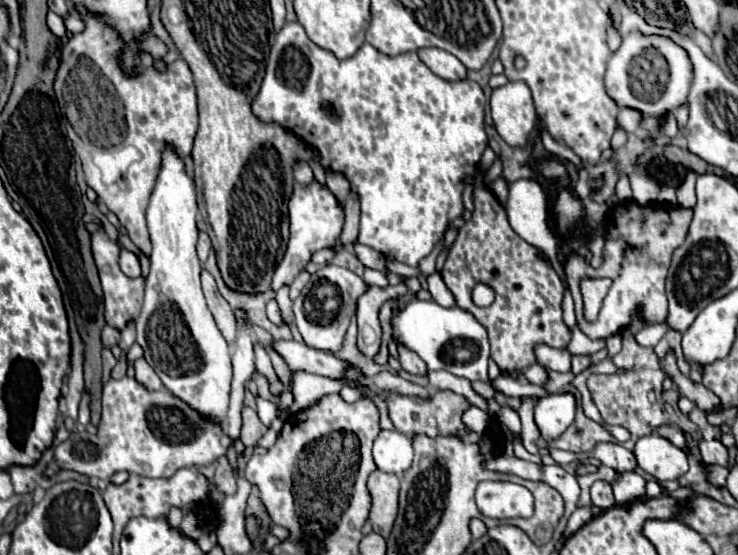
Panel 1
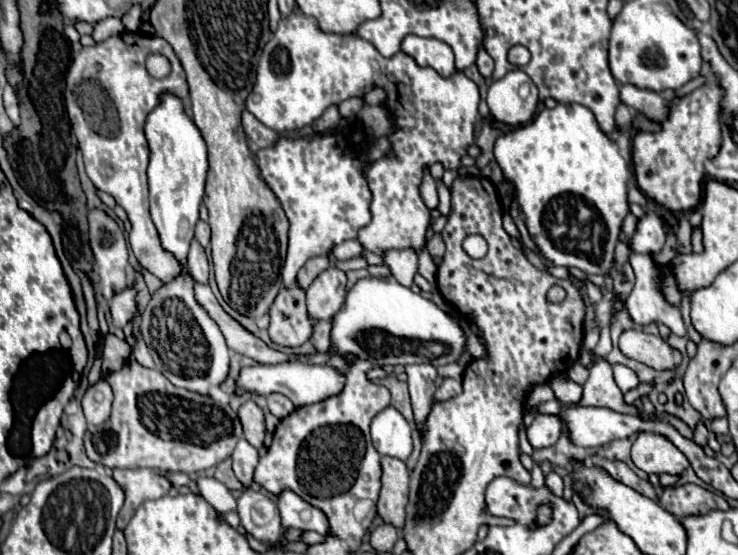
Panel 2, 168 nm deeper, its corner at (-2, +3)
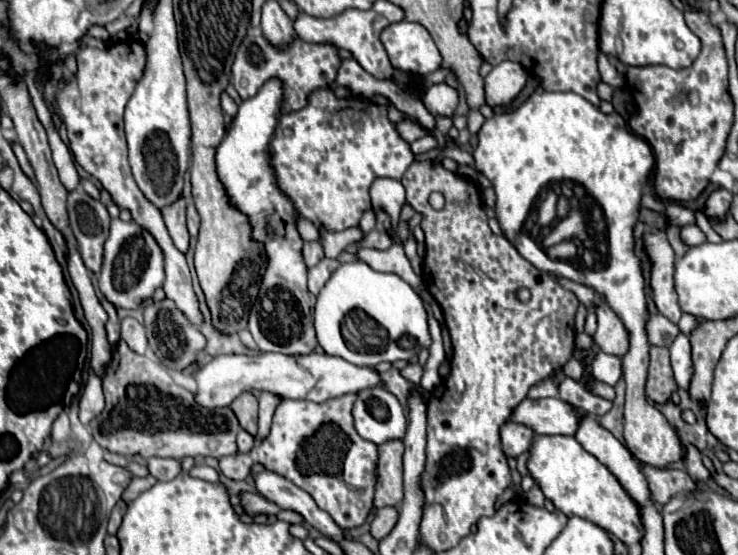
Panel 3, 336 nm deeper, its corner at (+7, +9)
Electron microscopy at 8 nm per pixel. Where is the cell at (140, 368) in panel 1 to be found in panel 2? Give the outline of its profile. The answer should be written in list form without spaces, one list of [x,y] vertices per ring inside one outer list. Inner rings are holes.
[[[138,339],[138,343],[134,345],[134,357],[136,357],[136,361],[140,363],[140,365],[144,365],[144,367],[154,367],[154,361],[152,361],[152,357],[150,357],[150,353],[148,353],[148,349],[146,349],[146,345],[144,345],[144,341],[142,339]]]

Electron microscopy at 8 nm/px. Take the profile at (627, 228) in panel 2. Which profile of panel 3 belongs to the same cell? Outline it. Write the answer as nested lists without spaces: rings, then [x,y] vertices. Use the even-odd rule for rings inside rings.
[[[683,333],[673,341],[669,347],[670,362],[675,371],[675,381],[683,393],[687,393],[691,377],[693,377],[693,365],[691,365],[691,341]]]

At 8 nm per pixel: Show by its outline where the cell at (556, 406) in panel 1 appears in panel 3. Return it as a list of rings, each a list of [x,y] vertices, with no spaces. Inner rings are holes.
[[[507,421],[507,425],[501,427],[499,435],[501,435],[503,453],[507,457],[519,457],[521,453],[525,453],[533,439],[533,431],[529,427],[513,423],[513,421]]]

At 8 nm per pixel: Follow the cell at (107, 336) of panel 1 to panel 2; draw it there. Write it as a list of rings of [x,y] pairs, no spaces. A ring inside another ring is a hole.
[[[130,283],[126,291],[114,295],[114,299],[110,301],[112,323],[122,329],[126,323],[130,323],[134,311],[136,311],[136,289],[134,289],[134,285]]]

